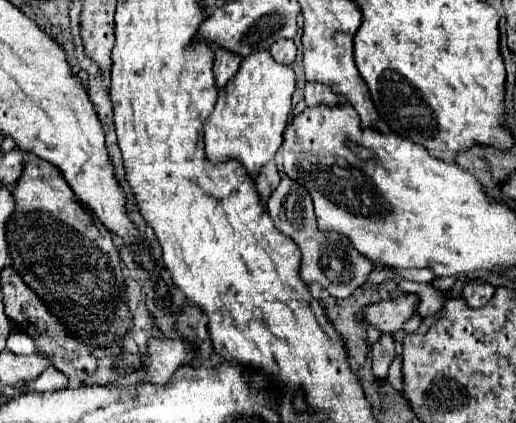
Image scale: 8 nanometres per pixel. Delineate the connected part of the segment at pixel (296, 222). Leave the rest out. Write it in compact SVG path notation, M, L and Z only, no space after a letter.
M281 178L281 184L273 190L271 198L267 200L267 208L269 208L269 216L271 216L273 224L277 226L277 230L281 234L285 234L287 238L291 238L303 254L301 268L299 268L303 282L307 282L307 284L319 282L331 296L347 298L353 290L363 286L365 280L369 278L369 274L377 268L373 262L369 262L363 254L359 254L353 248L349 238L345 238L341 234L319 232L315 214L313 214L311 196L305 190L305 186L301 186L299 182L293 182L291 178Z

